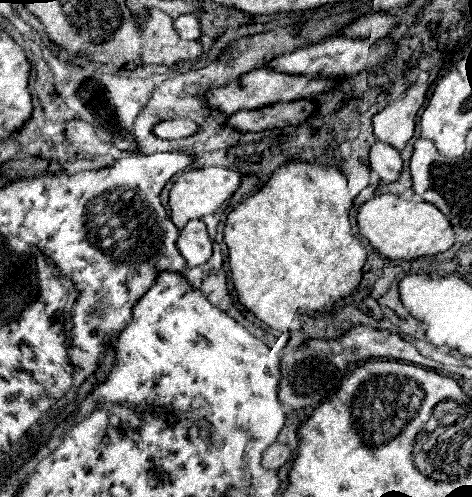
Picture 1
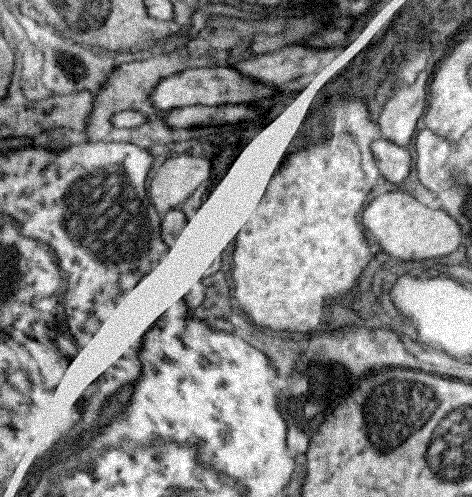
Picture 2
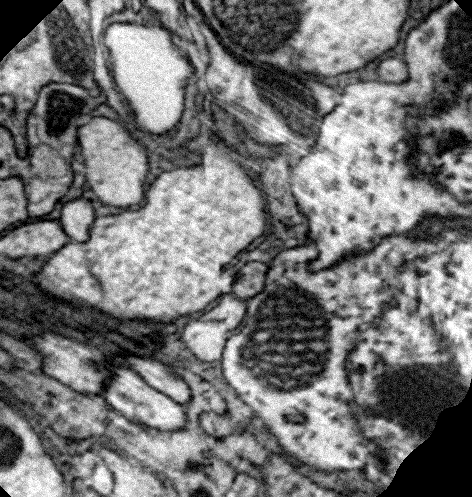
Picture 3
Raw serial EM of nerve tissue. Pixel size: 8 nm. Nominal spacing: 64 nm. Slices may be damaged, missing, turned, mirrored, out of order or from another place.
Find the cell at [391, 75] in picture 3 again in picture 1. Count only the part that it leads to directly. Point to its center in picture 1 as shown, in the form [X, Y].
[278, 454]

